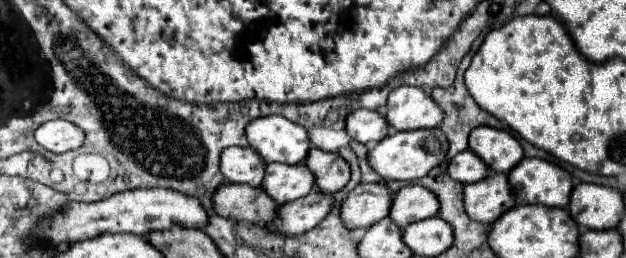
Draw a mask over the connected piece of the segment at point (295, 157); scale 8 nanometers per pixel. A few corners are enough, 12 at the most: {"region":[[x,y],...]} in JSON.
{"region":[[285,116],[257,118],[247,138],[267,164],[299,164],[309,132]]}

